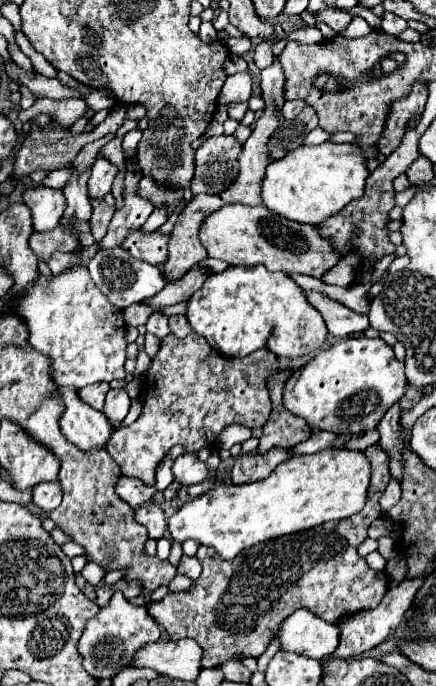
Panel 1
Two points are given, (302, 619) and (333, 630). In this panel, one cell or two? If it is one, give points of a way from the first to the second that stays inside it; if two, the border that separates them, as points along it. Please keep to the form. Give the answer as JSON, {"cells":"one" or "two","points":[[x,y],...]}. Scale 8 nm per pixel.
{"cells":"one","points":[[318,624]]}

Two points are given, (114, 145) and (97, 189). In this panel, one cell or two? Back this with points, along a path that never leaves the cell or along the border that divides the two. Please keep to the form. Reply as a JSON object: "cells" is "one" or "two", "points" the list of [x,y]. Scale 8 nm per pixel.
{"cells":"two","points":[[98,157],[105,157],[106,159],[109,159],[110,161],[112,161],[113,164],[115,164],[115,166],[118,166],[120,169]]}

